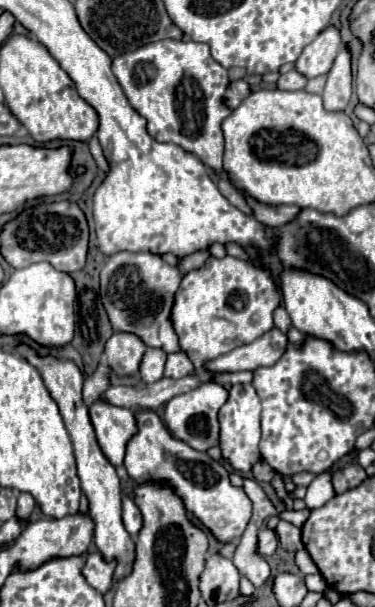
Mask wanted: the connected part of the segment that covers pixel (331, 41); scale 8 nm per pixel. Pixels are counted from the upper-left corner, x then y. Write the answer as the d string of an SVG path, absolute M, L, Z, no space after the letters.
M328 25L298 57L296 61L296 69L300 73L304 73L308 79L324 75L330 71L334 57L338 55L338 47L340 47L340 29L334 25Z

